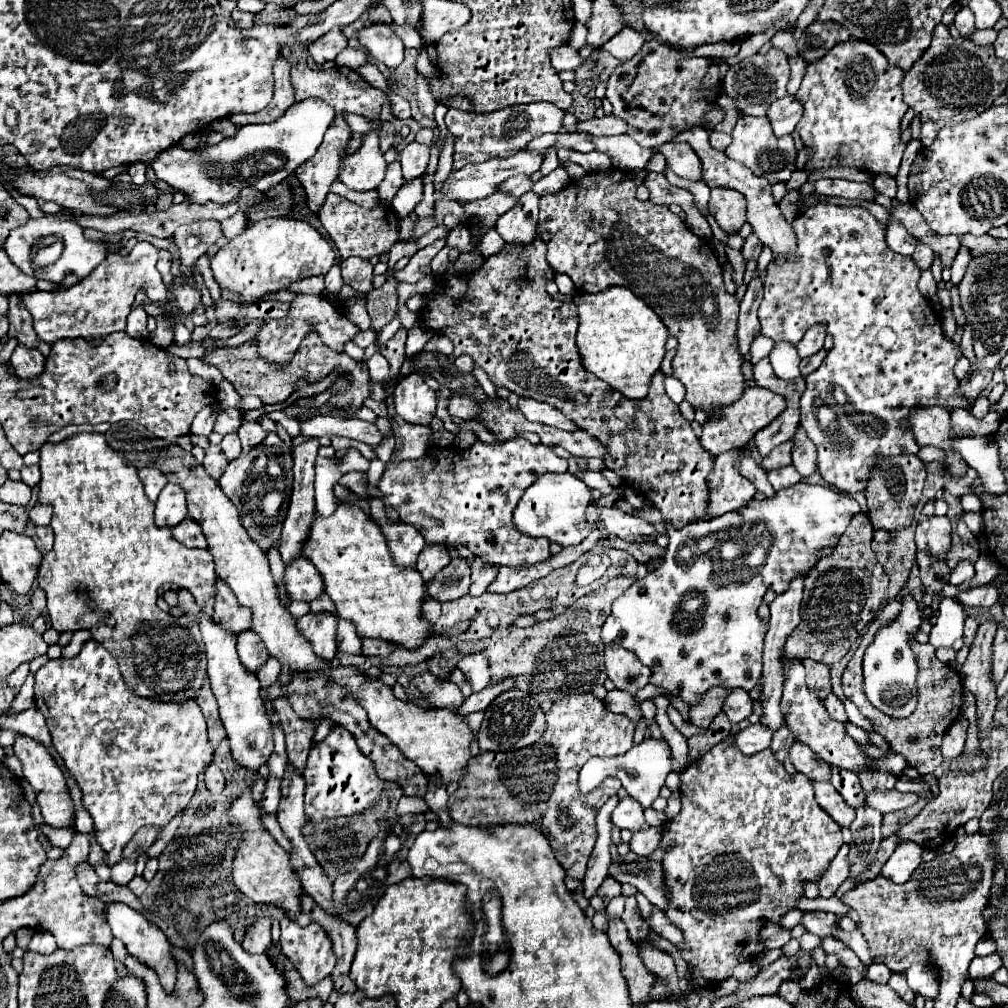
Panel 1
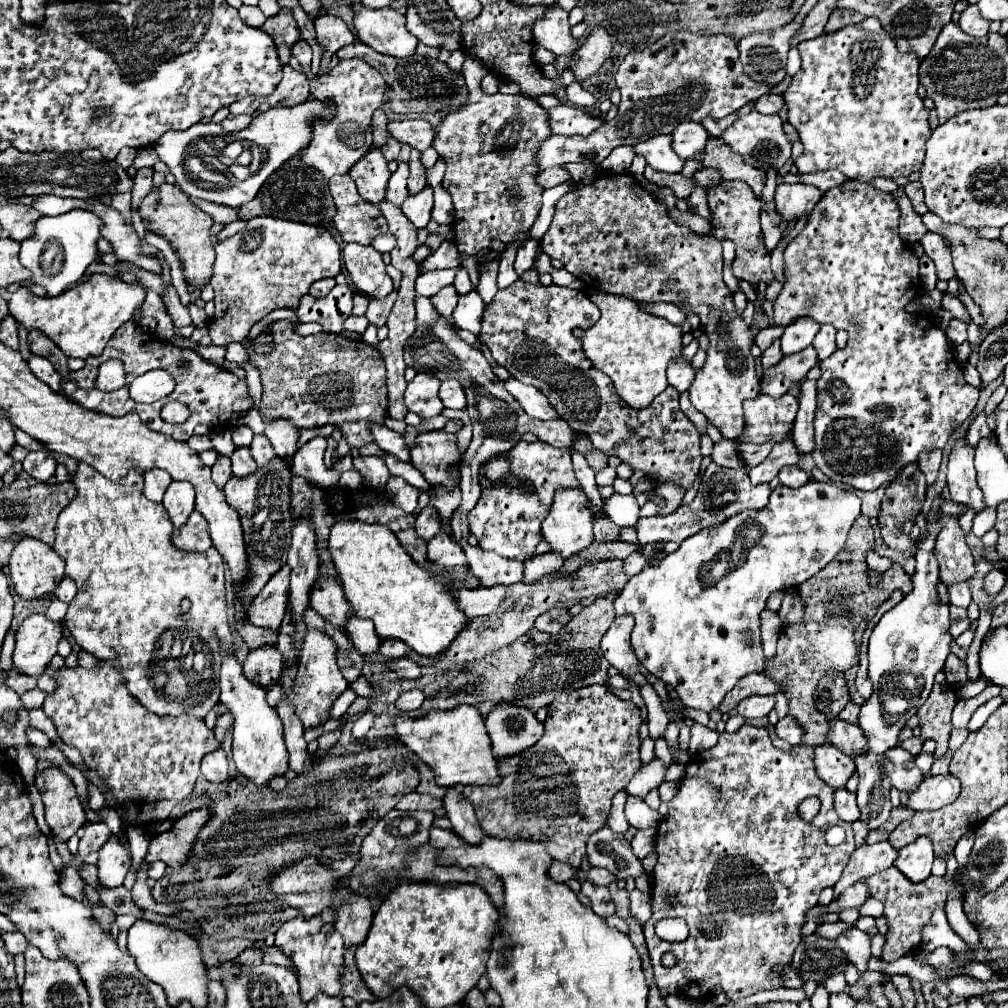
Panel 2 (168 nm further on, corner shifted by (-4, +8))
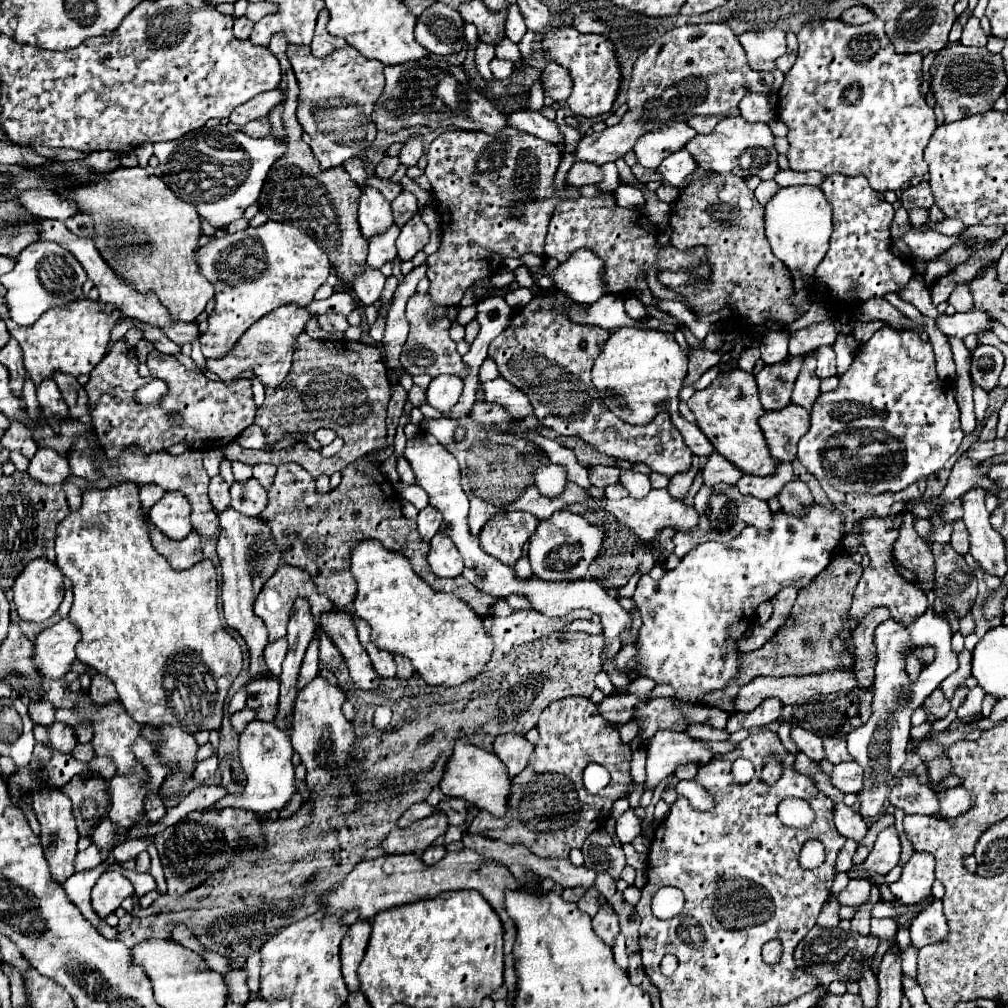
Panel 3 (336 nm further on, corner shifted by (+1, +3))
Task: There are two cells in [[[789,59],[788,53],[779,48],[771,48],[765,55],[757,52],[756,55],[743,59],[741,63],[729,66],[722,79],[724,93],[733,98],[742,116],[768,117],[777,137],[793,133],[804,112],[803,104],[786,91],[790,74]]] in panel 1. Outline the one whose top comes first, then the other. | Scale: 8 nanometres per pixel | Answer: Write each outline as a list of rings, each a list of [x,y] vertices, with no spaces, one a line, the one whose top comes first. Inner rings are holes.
[[[771,48],[765,55],[758,52],[743,59],[741,63],[729,66],[722,79],[724,93],[733,98],[742,116],[766,116],[771,102],[787,94],[786,85],[789,81],[789,56],[779,48]]]
[[[785,94],[780,99],[771,102],[770,107],[767,108],[766,117],[769,118],[774,135],[781,137],[793,133],[803,112],[803,104],[799,103],[795,96]]]

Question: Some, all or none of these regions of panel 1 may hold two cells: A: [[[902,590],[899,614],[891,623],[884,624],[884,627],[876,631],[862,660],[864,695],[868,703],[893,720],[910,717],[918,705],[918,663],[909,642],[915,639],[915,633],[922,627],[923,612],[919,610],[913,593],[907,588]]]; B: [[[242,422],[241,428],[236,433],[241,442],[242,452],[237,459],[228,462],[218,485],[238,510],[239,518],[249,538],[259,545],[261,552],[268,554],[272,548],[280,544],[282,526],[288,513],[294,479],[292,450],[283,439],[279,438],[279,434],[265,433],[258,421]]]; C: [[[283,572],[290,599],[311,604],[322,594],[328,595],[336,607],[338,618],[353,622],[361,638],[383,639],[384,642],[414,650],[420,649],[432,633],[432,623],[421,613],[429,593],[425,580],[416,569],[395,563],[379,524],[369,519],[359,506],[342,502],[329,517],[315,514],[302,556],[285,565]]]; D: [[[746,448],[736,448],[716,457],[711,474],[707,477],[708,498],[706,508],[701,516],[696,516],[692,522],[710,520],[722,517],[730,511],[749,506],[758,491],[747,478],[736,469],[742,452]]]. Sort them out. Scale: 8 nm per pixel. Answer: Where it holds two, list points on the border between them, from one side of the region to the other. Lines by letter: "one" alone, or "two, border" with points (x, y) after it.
A: one
B: two, border (268, 434), (253, 449), (248, 452), (242, 452)
C: two, border (301, 556), (306, 558), (318, 571), (322, 578), (325, 593)
D: one

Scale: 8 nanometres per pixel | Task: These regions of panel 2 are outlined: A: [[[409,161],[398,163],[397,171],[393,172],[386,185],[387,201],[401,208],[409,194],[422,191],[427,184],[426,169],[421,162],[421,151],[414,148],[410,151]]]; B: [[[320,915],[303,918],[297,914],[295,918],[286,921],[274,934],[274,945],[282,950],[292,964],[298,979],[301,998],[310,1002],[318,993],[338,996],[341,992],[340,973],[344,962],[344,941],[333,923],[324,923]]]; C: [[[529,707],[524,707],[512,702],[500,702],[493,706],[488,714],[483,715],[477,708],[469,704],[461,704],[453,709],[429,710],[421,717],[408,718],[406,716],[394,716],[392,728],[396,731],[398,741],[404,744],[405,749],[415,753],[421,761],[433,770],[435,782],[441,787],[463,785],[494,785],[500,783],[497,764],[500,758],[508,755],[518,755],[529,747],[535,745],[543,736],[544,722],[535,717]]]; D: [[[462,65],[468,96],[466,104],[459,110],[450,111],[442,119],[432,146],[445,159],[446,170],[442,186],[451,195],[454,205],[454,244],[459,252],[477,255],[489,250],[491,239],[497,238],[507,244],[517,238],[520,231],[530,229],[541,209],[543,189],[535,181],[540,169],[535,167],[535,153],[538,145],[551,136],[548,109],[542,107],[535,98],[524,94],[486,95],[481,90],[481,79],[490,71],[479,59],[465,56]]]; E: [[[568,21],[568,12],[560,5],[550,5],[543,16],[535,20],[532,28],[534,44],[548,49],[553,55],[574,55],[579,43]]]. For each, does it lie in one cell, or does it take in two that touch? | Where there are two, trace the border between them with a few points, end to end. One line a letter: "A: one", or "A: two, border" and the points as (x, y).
A: two, border (407, 162), (406, 186), (409, 193)
B: one
C: two, border (484, 715), (483, 723), (490, 740), (491, 752), (497, 760)
D: one
E: one

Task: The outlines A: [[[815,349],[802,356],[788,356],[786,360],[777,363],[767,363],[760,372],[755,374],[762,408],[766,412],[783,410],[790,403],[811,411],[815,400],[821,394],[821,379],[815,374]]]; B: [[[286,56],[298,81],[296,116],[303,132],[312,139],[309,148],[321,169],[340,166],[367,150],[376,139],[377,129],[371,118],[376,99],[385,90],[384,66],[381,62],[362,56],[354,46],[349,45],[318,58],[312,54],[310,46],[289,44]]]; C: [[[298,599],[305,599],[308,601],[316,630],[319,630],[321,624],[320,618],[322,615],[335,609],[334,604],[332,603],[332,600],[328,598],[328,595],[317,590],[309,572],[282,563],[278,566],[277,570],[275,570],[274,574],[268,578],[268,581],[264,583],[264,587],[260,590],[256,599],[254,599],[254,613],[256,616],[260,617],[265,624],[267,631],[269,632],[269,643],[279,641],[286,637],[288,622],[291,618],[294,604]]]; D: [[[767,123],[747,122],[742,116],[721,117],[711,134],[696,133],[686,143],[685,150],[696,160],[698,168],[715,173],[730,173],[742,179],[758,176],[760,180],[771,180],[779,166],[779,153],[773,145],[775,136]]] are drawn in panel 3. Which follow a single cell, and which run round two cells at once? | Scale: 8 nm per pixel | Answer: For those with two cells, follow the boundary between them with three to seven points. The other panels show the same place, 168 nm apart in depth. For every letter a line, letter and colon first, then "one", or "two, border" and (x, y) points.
A: two, border (803, 357), (801, 368), (797, 373), (790, 394), (791, 402)
B: one
C: one
D: one

